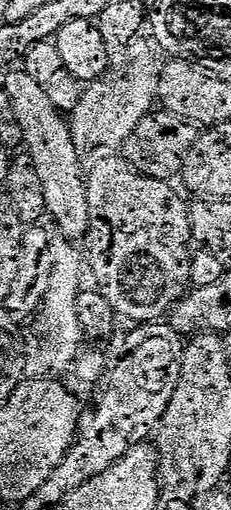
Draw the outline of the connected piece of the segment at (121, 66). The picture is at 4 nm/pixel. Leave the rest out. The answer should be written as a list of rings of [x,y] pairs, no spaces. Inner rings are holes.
[[[140,37],[118,48],[112,54],[106,73],[84,90],[77,109],[70,112],[73,145],[77,145],[80,156],[87,157],[90,151],[122,148],[129,133],[137,129],[141,117],[148,115],[156,106],[161,63],[155,60],[156,48],[145,40]]]

